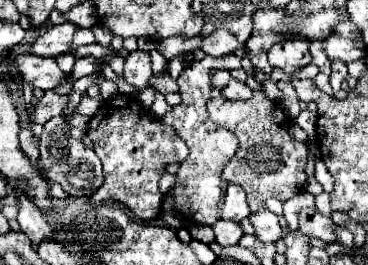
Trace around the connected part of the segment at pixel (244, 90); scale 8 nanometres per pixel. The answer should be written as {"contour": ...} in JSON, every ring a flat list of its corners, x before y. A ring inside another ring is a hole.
{"contour":[[232,79,226,87,224,87,224,97,236,101,236,99,250,99,252,97,252,89,246,83,240,83,238,79]]}

